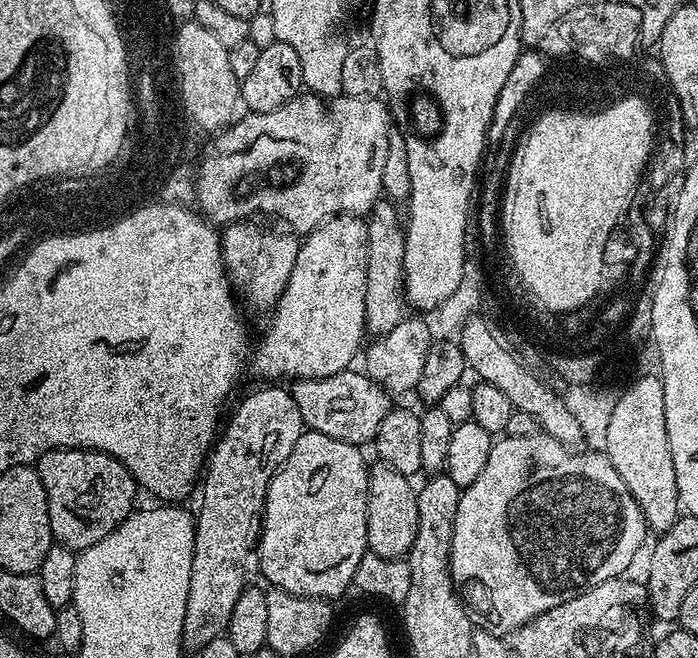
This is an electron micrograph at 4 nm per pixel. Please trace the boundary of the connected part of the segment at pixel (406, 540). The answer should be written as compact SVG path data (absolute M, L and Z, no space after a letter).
M376 462L371 465L368 474L368 552L373 556L399 560L407 557L412 549L414 538L418 534L417 489L412 488L413 481L398 474L389 464Z

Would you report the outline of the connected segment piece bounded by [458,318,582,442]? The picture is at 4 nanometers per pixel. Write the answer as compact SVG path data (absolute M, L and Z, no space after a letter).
M469 318L465 321L463 328L458 335L460 342L459 355L465 365L472 368L480 375L479 379L490 386L498 386L506 398L510 398L513 409L517 413L525 412L528 416L533 416L541 424L543 435L553 436L555 440L561 442L572 442L576 440L582 432L582 425L578 418L574 418L567 409L567 402L563 395L558 394L545 381L539 380L532 373L528 373L515 359L509 346L501 337L496 337L492 333L492 328L484 320Z

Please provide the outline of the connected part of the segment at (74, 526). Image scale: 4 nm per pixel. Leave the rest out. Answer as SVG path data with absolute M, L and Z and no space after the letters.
M57 448L41 456L34 467L46 490L52 535L70 549L83 550L102 542L134 510L137 483L124 465L105 452Z

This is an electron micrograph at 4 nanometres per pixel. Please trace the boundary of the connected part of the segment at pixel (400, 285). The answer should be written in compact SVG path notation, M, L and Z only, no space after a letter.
M387 198L376 201L367 213L368 265L366 266L366 302L364 303L364 327L372 338L384 336L406 318L404 295L404 255L406 254L405 221L396 210L397 205Z

